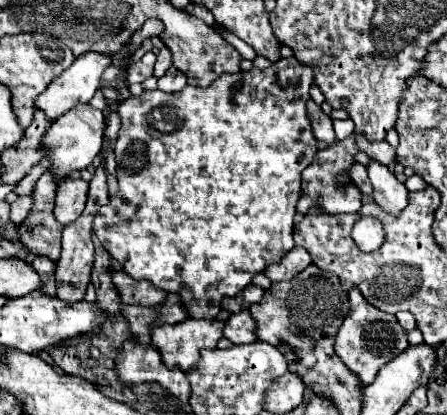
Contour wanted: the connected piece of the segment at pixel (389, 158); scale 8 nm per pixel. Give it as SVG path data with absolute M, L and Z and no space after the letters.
M357 137L357 145L363 153L367 153L373 161L377 163L383 163L383 165L391 165L393 161L397 161L397 155L395 155L395 149L387 143L387 141L379 141L379 143L369 143L367 139L363 137Z

